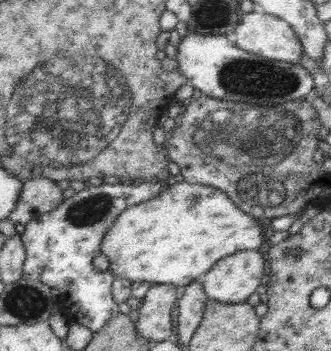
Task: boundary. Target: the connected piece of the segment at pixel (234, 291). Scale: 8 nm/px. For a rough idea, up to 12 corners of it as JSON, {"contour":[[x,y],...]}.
{"contour":[[257,250],[218,260],[199,280],[209,299],[247,302],[265,261]]}

